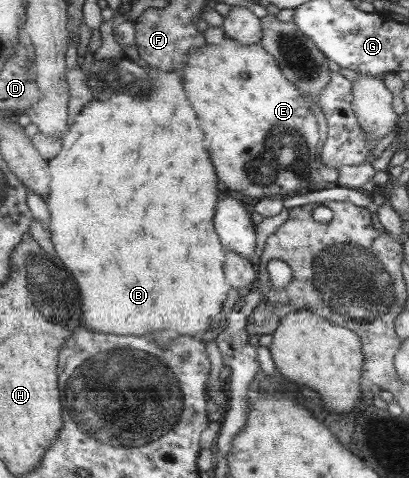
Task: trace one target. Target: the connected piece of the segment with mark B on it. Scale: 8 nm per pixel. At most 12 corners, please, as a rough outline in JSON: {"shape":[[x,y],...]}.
{"shape":[[178,73],[48,161],[84,329],[196,337],[228,293]]}

